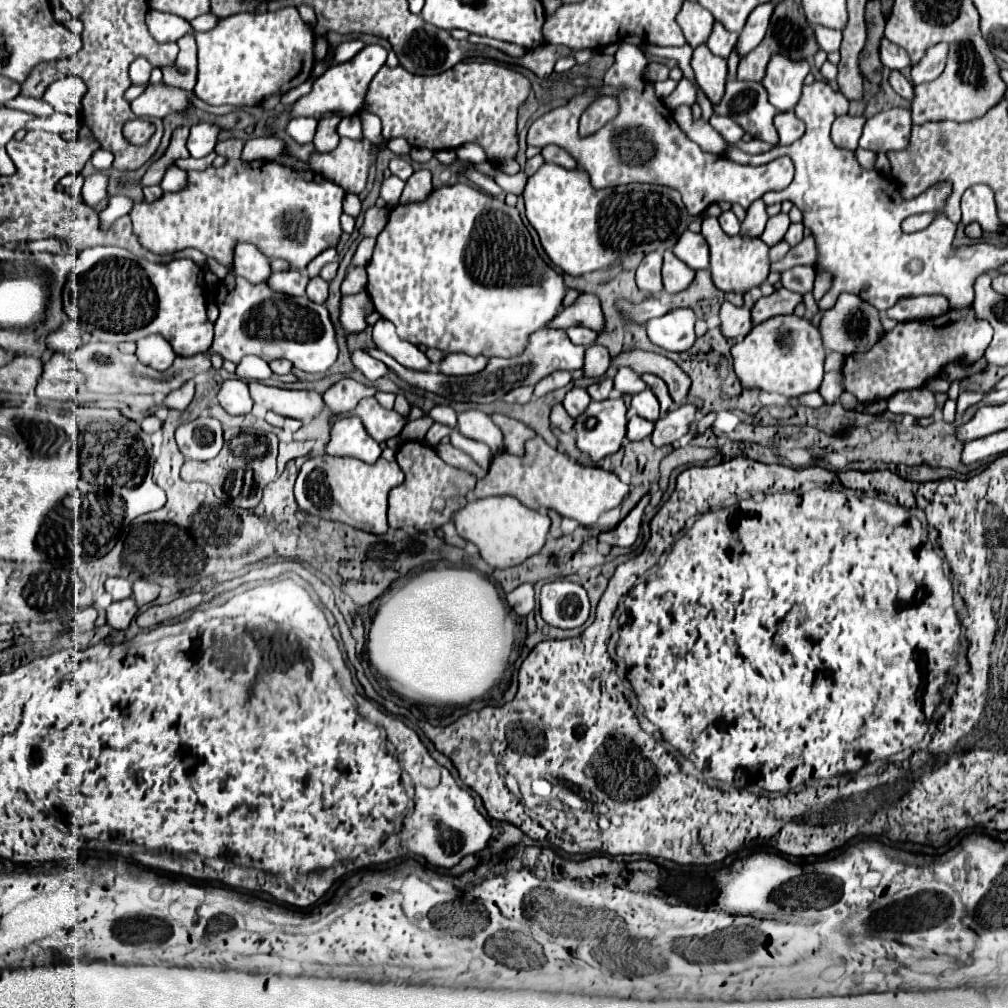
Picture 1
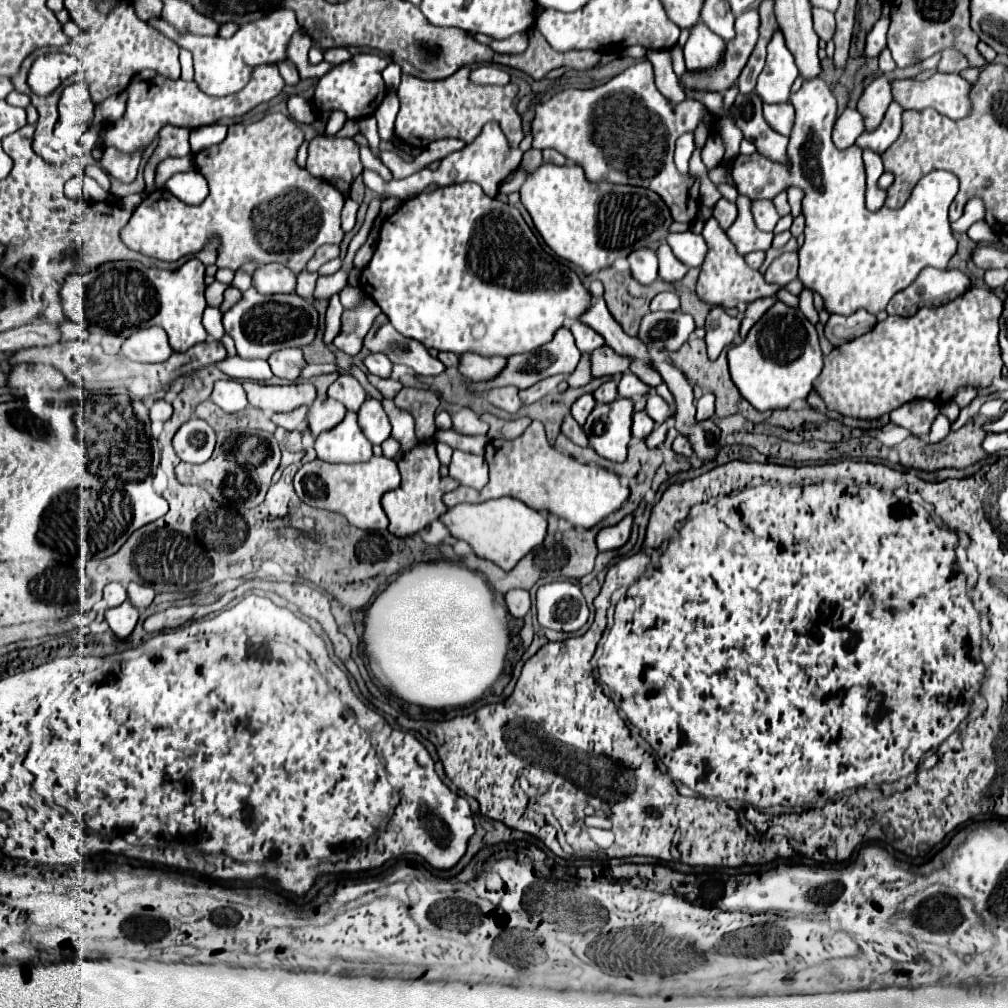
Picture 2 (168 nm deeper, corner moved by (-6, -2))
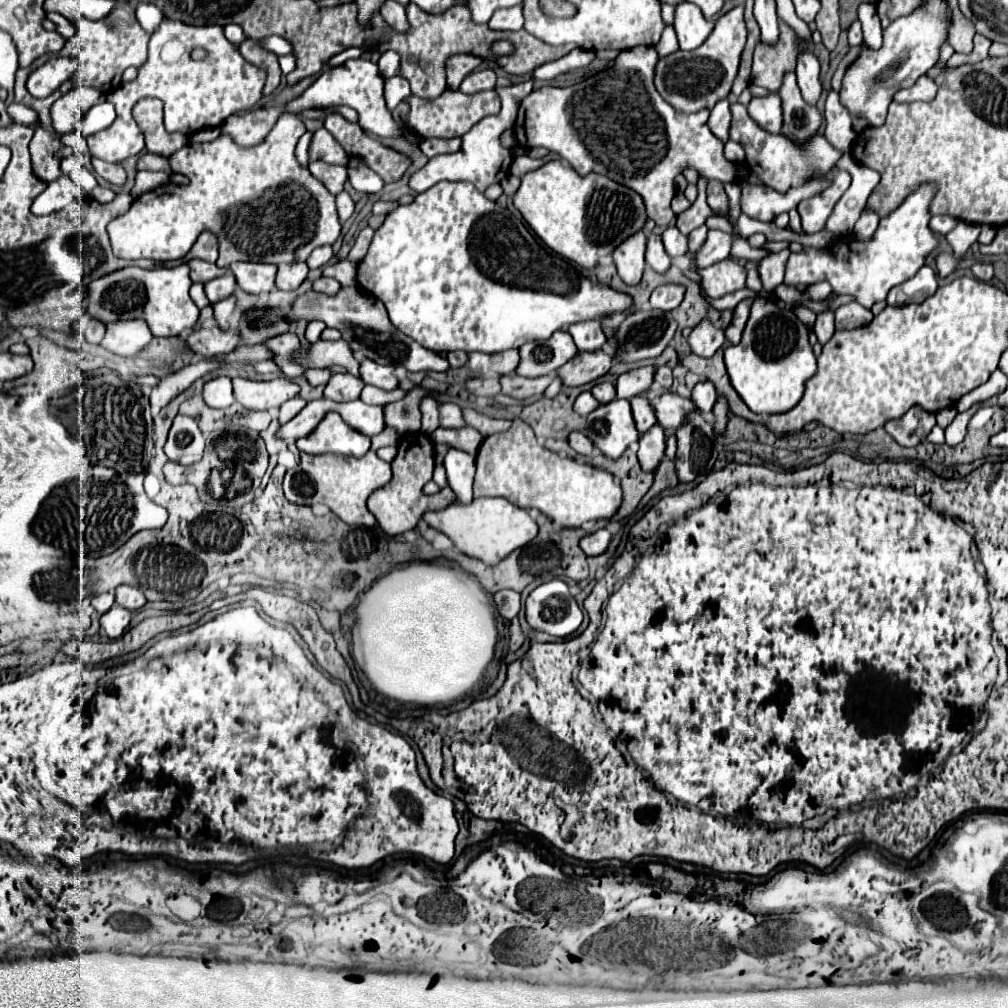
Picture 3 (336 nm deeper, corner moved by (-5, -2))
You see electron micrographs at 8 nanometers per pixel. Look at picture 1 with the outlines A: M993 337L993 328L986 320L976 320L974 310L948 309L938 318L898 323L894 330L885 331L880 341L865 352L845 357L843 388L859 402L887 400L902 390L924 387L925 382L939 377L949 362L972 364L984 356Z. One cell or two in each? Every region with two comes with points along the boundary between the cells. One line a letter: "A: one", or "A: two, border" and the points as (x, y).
A: one

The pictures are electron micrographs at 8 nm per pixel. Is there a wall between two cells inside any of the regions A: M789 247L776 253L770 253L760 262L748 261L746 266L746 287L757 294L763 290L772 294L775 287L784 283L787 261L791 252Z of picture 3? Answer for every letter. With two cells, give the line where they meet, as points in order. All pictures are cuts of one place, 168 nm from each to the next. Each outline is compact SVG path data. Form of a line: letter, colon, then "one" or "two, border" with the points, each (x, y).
A: two, border (758, 262), (757, 274), (762, 290)

